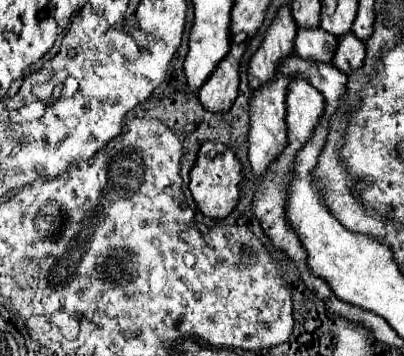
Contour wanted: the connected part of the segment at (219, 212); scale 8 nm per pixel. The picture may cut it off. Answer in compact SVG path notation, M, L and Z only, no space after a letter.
M203 142L197 154L197 162L191 168L191 184L189 190L193 194L193 200L197 202L199 210L209 216L209 218L227 218L239 204L239 184L241 184L243 176L241 176L241 160L237 158L237 154L229 148L229 146L221 146L221 142Z

